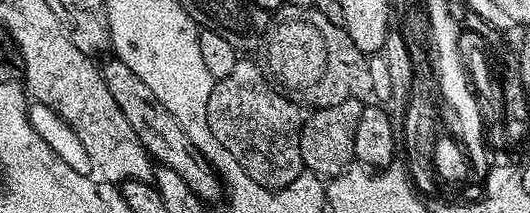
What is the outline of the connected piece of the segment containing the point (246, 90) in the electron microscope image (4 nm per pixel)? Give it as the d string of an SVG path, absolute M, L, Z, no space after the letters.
M240 59L230 75L219 78L213 84L208 104L211 140L219 148L230 151L230 155L234 155L236 162L243 167L246 175L250 175L250 179L254 179L254 183L265 185L268 189L284 189L305 172L300 150L300 129L304 126L305 114L297 102L275 89L265 70L261 66L260 69L254 62Z

